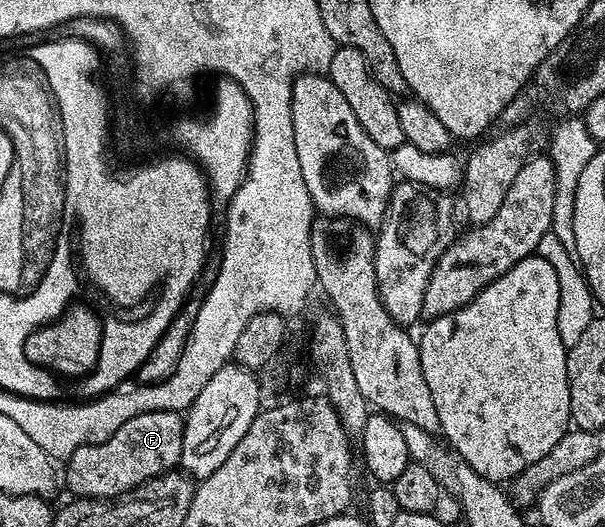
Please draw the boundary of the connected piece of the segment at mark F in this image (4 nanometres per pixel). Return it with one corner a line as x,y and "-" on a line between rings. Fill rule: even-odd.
177,410
150,411
138,415
130,419
130,423
122,423
122,427
118,427
110,439
78,447
78,451
74,451
74,455
66,461
68,485
76,492
73,494
77,498
123,498
151,482
152,478
175,470
180,465
183,434
184,417

